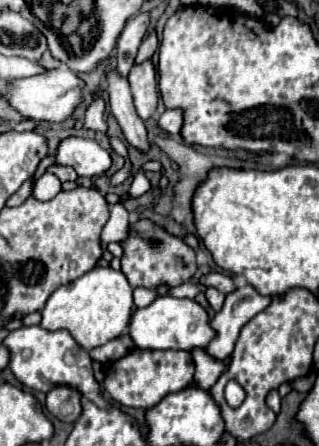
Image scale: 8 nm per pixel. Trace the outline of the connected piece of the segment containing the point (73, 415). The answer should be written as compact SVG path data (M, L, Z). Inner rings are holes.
M55 386L45 400L49 414L61 422L73 424L81 414L81 394L69 386Z

